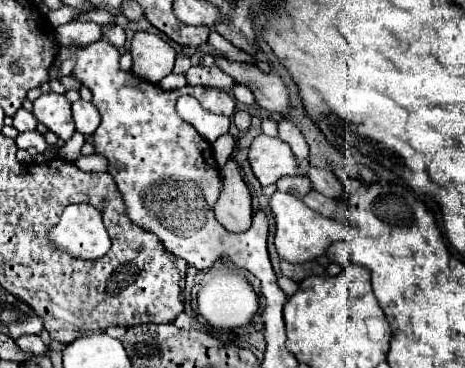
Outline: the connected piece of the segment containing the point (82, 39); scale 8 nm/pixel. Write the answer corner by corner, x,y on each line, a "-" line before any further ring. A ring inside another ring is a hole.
69,22
55,28
55,40
59,46
69,46
69,44
87,46
101,38
103,38
101,26
95,22

